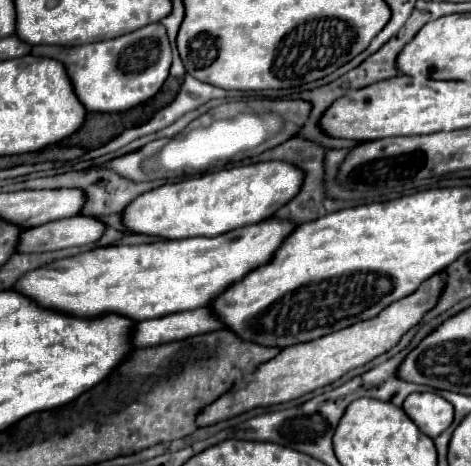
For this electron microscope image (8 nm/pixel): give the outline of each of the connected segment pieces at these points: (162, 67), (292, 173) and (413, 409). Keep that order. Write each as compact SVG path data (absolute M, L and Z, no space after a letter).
M149 24L119 38L85 46L33 46L31 54L59 60L65 66L83 108L101 114L125 112L153 98L167 80L171 68L171 44L163 24Z
M259 162L249 166L235 166L229 170L225 168L213 174L209 172L197 178L165 184L137 196L133 202L129 202L129 206L125 206L121 214L121 222L129 232L157 236L165 240L183 240L193 236L219 236L219 234L271 218L273 210L279 210L281 206L285 206L285 202L289 202L289 198L293 198L293 194L297 194L297 182L301 182L301 174L297 174L293 166L285 166L285 162Z
M413 392L405 398L403 410L429 438L437 438L453 422L453 406L435 392Z

